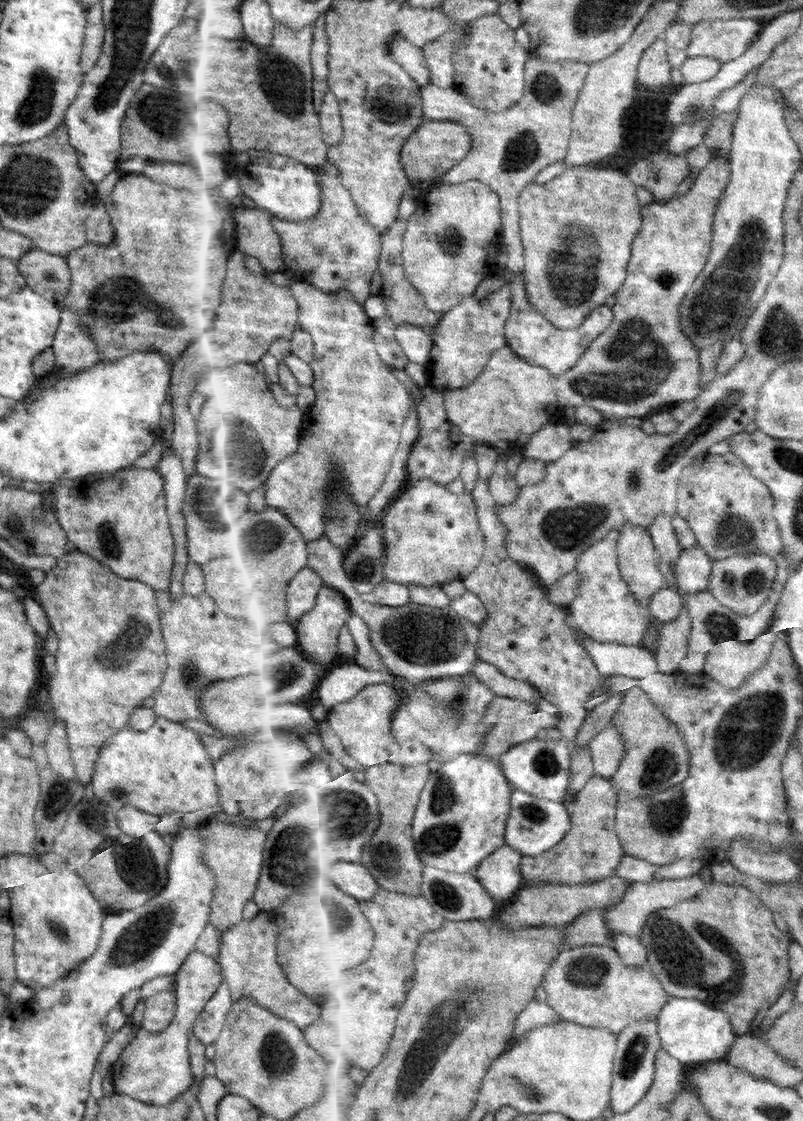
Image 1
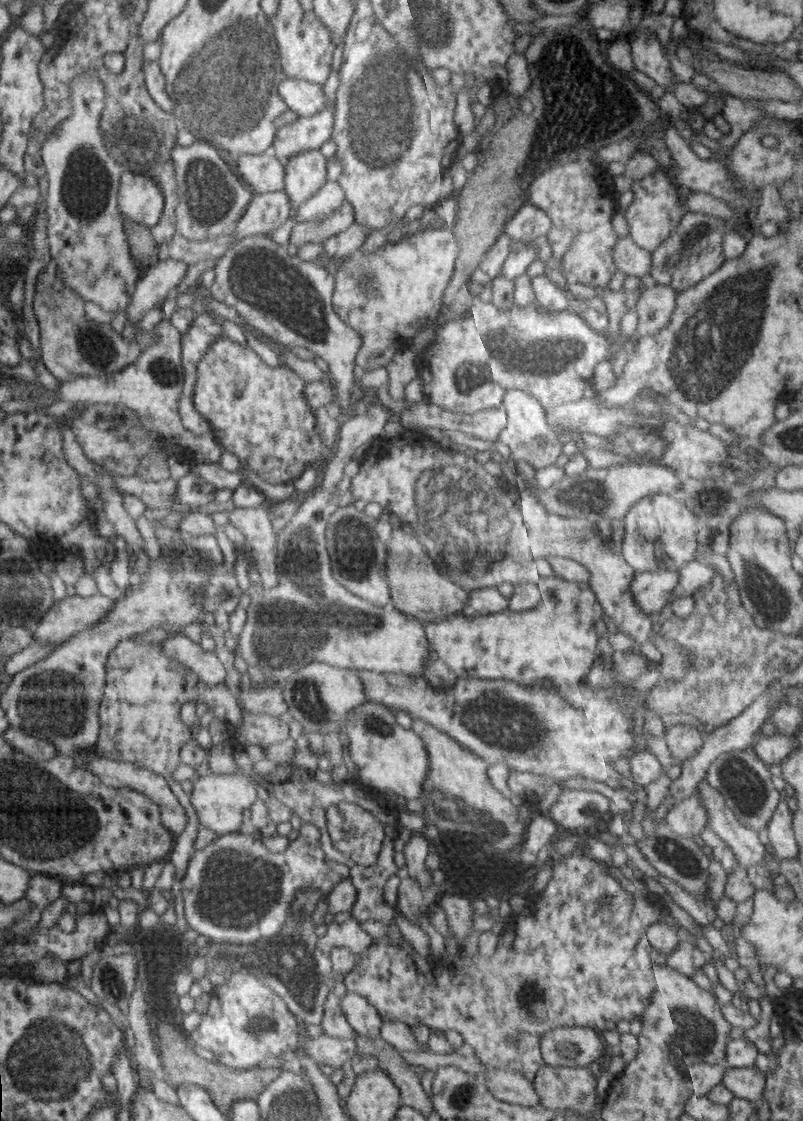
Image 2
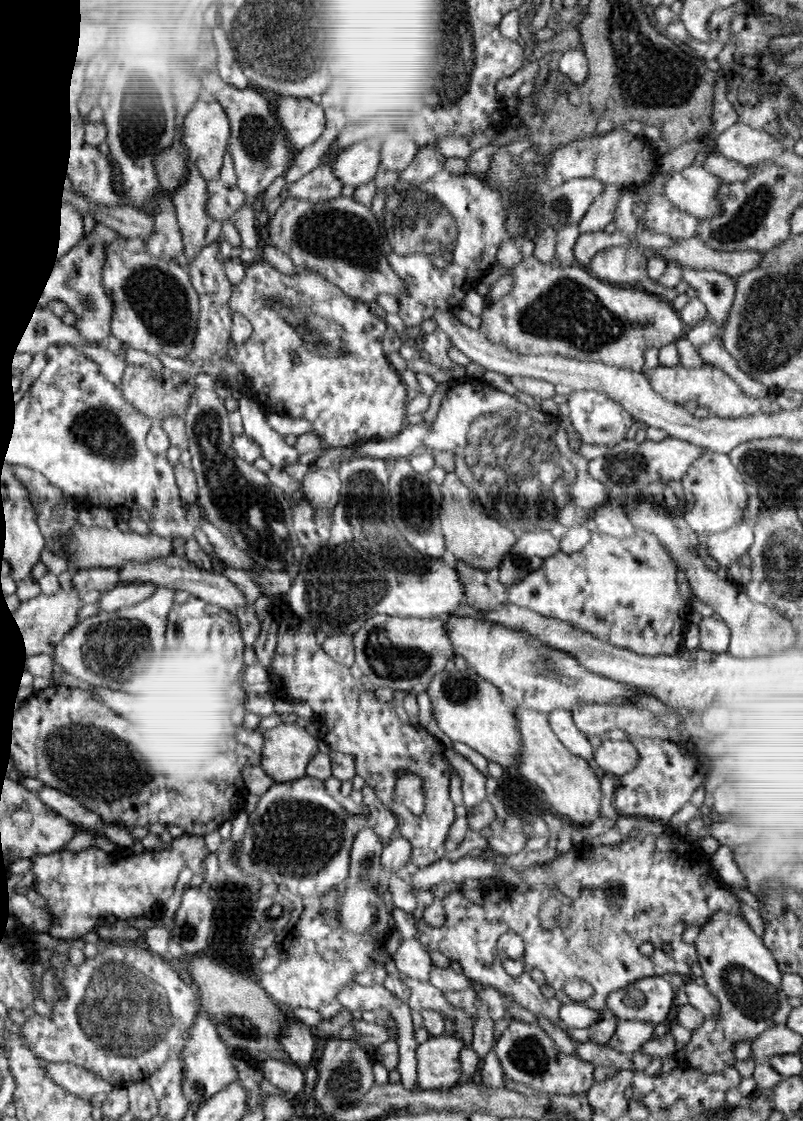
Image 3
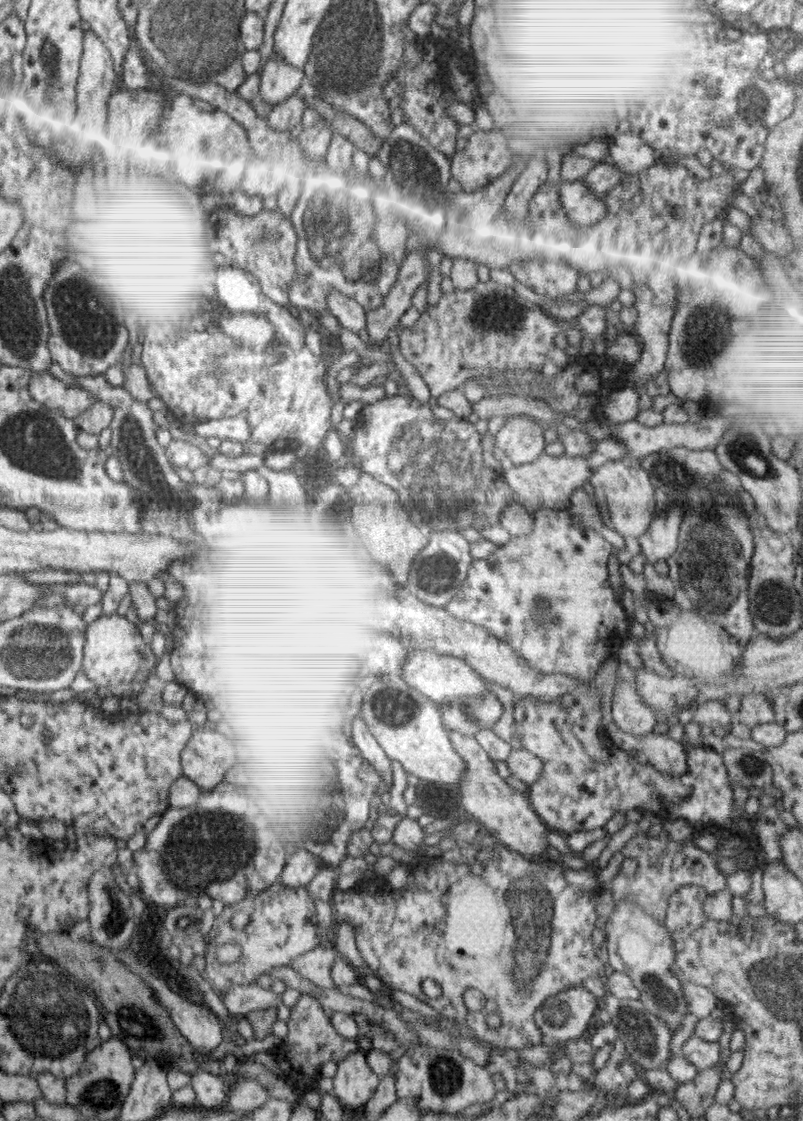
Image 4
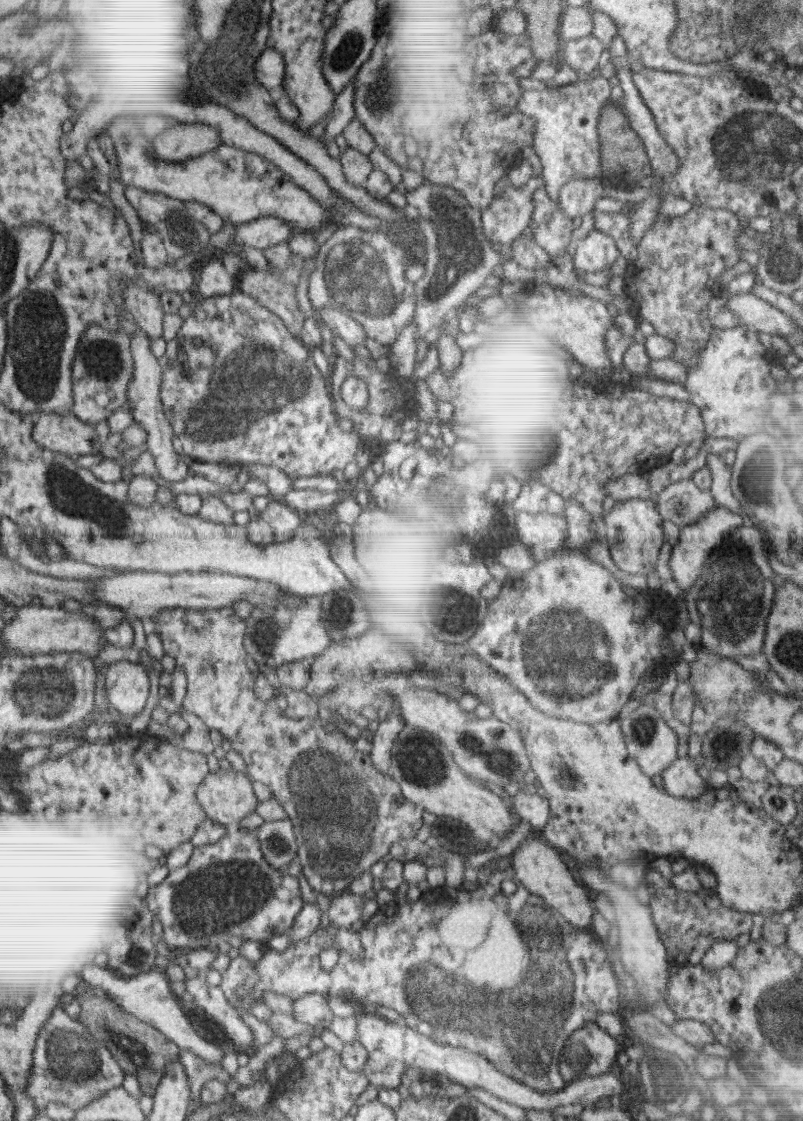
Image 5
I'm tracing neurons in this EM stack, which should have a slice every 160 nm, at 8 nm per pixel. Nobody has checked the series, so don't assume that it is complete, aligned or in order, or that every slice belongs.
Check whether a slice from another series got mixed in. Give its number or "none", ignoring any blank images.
1

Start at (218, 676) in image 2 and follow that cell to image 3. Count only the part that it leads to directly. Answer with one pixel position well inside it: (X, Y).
(216, 588)

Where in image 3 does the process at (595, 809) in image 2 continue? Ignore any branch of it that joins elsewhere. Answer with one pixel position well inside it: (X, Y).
(616, 758)

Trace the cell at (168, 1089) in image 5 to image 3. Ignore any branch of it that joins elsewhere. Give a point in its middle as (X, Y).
(223, 1112)

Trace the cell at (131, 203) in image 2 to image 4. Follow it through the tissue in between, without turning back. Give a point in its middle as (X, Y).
(131, 115)

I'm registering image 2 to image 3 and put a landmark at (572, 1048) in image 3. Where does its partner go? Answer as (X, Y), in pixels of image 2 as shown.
(507, 1103)

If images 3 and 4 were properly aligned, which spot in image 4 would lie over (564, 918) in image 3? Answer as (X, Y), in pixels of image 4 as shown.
(480, 924)

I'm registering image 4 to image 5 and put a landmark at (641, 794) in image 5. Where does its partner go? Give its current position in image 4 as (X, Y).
(624, 758)

